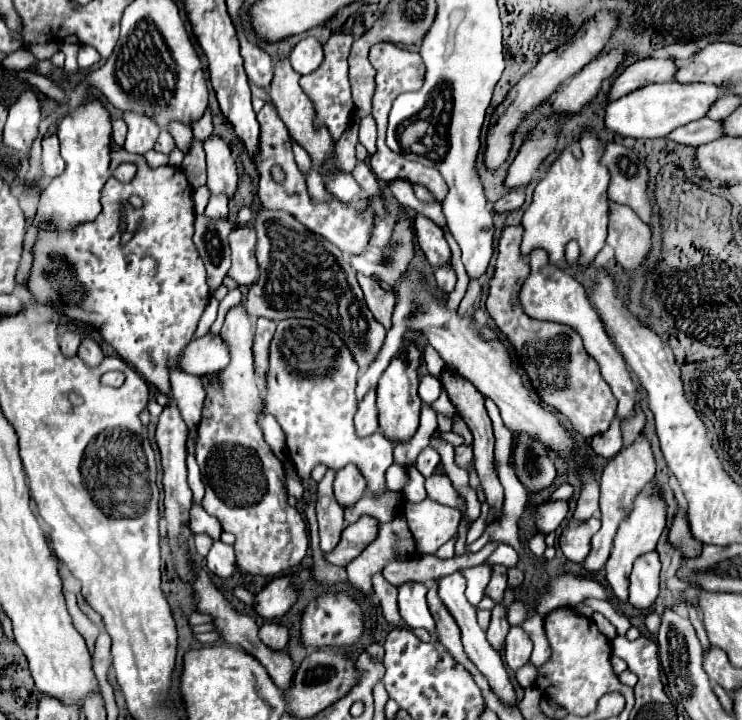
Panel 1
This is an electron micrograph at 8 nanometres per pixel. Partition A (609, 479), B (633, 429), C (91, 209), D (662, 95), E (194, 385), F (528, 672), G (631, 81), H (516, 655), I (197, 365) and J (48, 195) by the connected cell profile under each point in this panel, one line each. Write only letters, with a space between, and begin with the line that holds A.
A
B
C J
D
E
F
G
H
I

